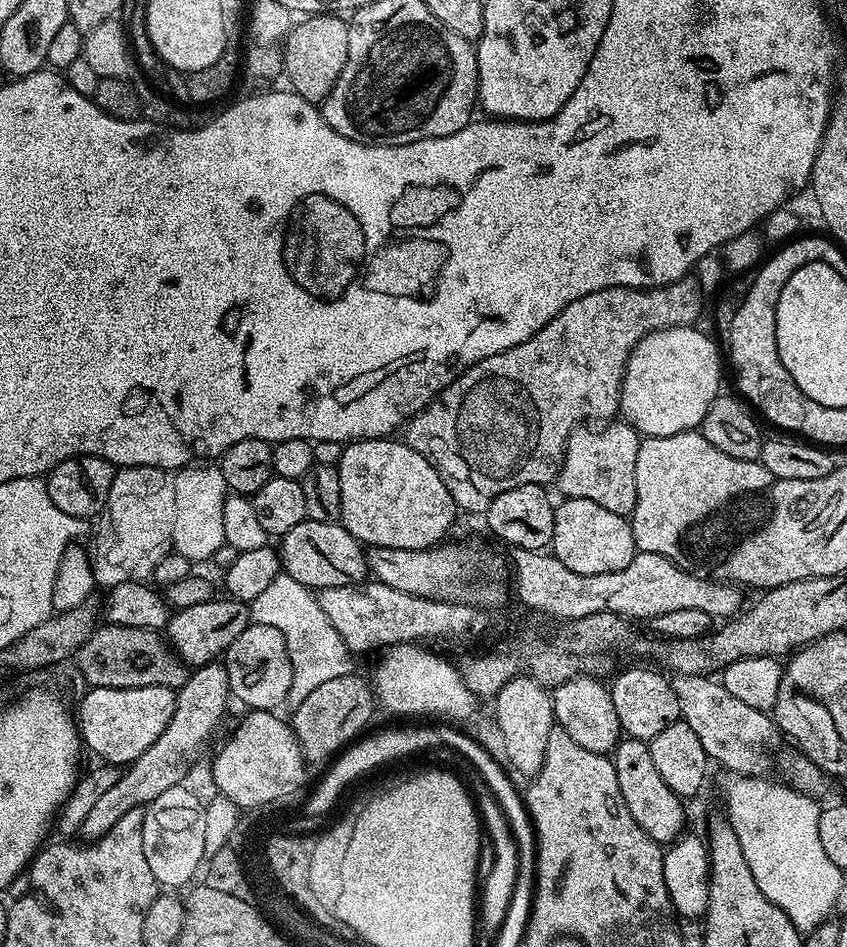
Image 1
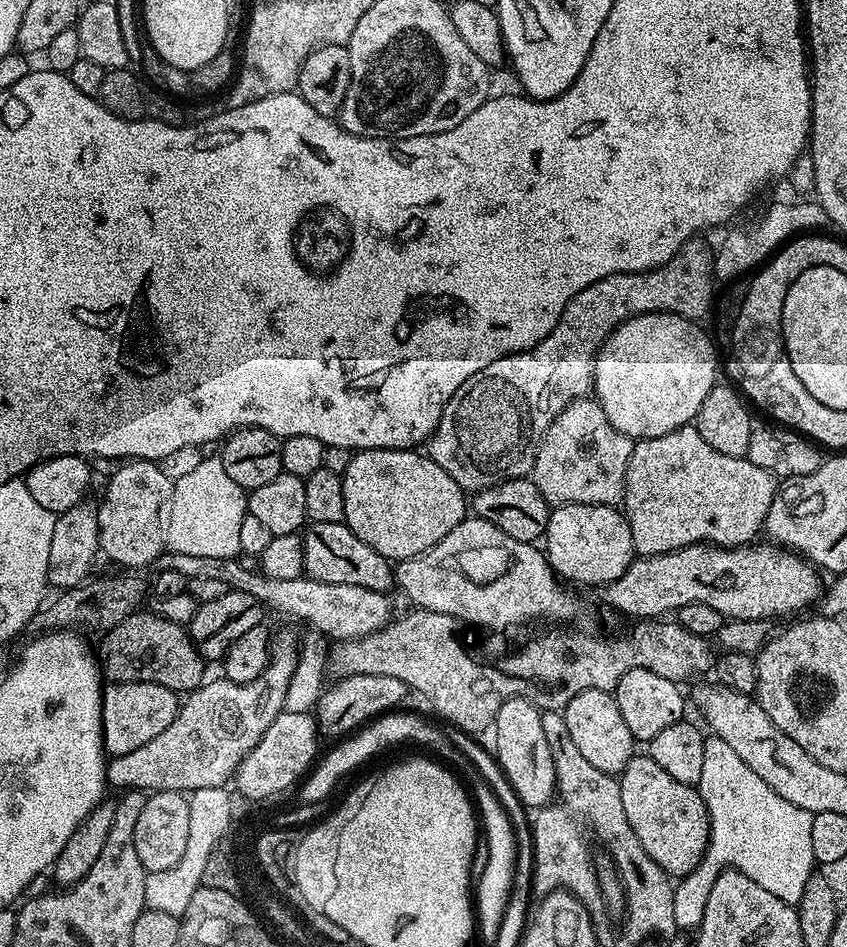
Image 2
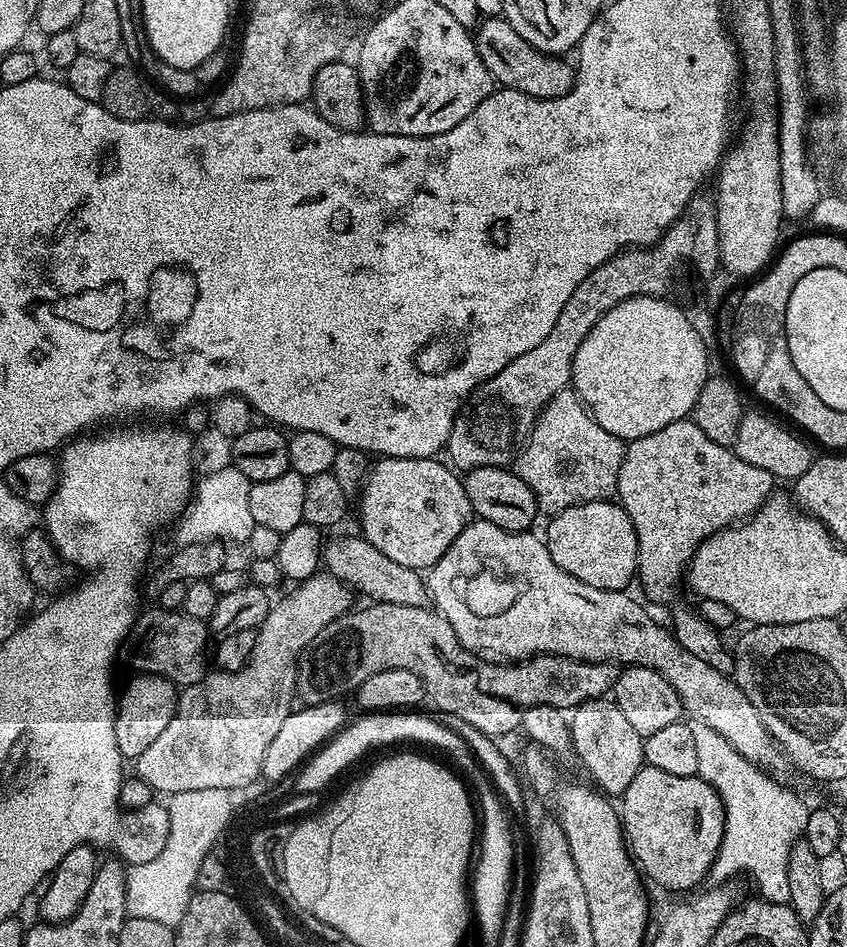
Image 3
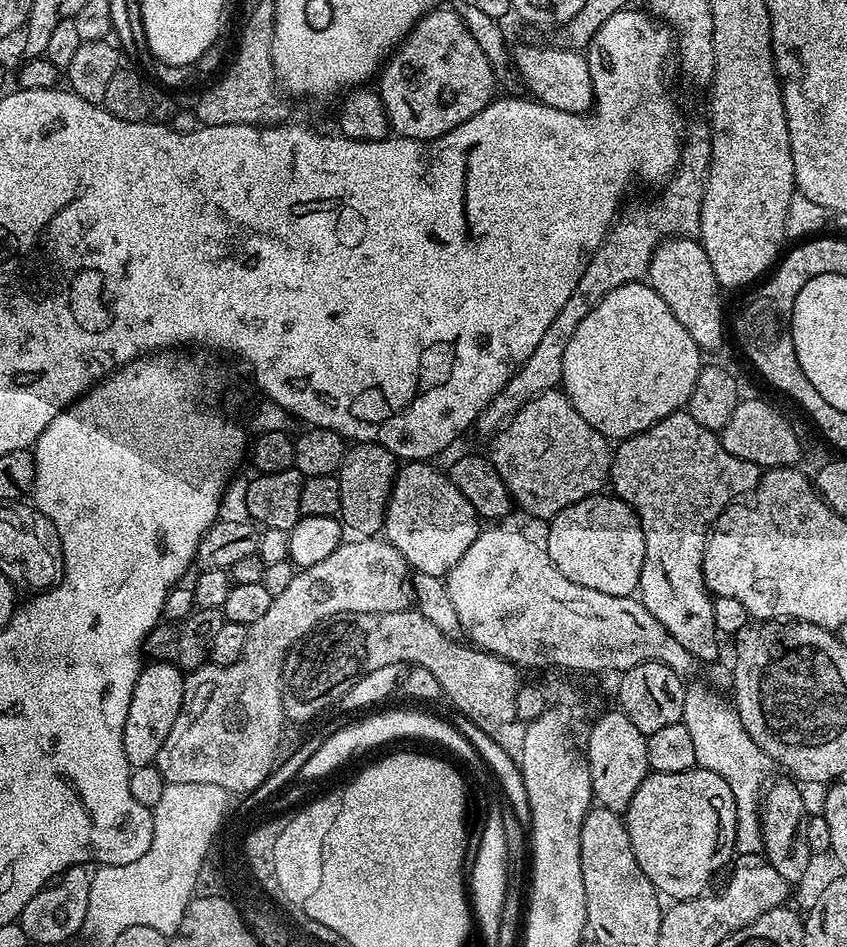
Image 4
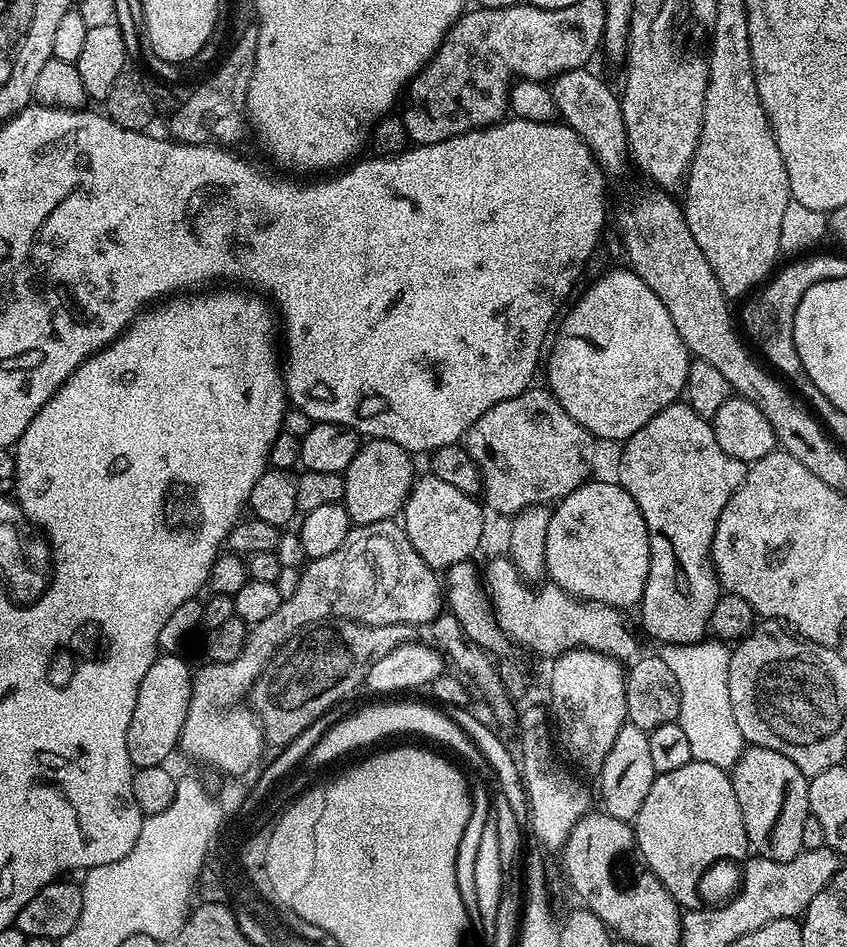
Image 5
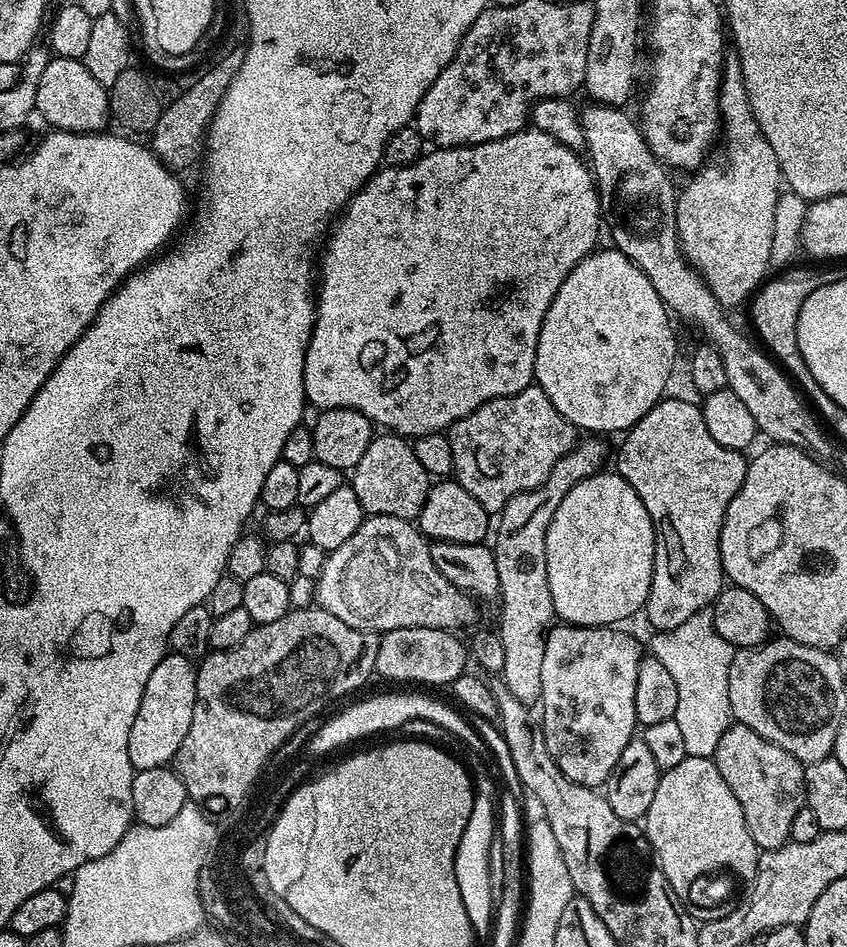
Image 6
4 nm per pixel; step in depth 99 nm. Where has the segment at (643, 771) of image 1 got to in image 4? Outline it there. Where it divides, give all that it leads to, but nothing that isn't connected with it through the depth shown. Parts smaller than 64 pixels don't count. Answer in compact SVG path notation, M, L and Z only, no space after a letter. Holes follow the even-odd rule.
M697 766L678 774L649 771L642 786L634 790L634 798L630 798L626 823L630 846L642 874L650 878L661 897L669 896L672 902L705 895L712 875L734 856L734 794L730 794L730 786L714 770Z

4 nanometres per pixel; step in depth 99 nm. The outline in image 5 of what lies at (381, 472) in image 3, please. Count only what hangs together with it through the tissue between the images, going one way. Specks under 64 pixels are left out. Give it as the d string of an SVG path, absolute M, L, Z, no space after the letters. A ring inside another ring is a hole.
M431 474L413 483L404 501L402 523L414 550L418 550L432 569L447 570L453 564L475 557L476 547L484 536L484 516L480 513L481 505L476 503L473 497L450 486L450 482L442 482L442 478Z

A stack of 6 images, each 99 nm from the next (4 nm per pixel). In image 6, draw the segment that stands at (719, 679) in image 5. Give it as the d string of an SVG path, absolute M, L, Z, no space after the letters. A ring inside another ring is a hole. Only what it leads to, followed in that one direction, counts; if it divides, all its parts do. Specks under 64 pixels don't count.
M700 614L693 616L682 626L660 630L655 635L656 637L652 640L652 648L650 648L651 655L659 658L662 666L666 666L666 670L670 670L670 674L674 674L674 682L678 682L678 710L674 719L678 722L678 727L682 729L686 750L690 756L712 758L715 754L715 747L722 739L722 734L728 730L734 720L728 697L728 667L732 665L733 645L727 644L718 635L711 619Z

